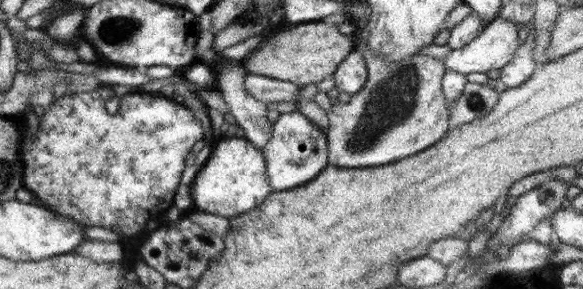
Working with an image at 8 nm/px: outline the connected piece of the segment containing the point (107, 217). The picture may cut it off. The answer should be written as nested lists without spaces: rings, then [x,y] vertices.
[[[107,85],[93,92],[86,90],[55,97],[51,107],[39,118],[35,139],[27,136],[28,127],[19,120],[20,155],[25,162],[23,182],[25,188],[33,192],[34,200],[51,210],[87,227],[103,226],[131,238],[146,228],[150,220],[160,218],[174,206],[173,198],[185,170],[185,160],[195,142],[204,138],[206,128],[189,108],[155,94],[127,94],[119,102],[119,112],[109,114],[105,102],[113,96],[115,92]]]

